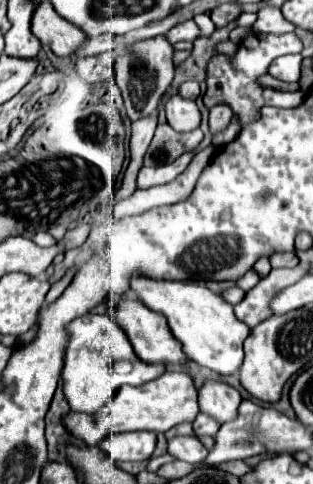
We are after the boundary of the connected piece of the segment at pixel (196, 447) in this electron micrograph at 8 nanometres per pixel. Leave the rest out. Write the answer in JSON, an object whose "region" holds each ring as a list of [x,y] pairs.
{"region":[[[174,436],[172,440],[168,440],[168,454],[184,462],[198,464],[206,458],[208,450],[196,436]]]}

